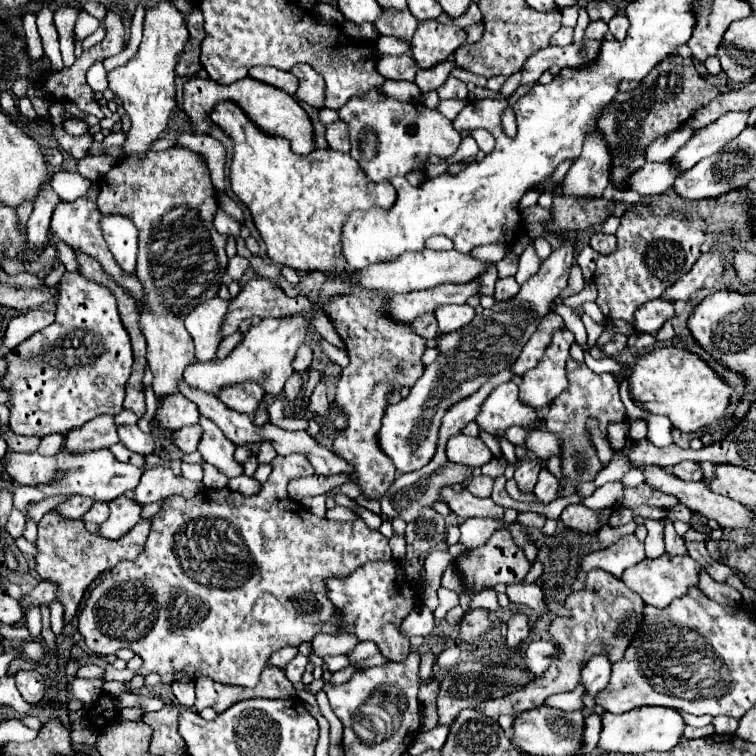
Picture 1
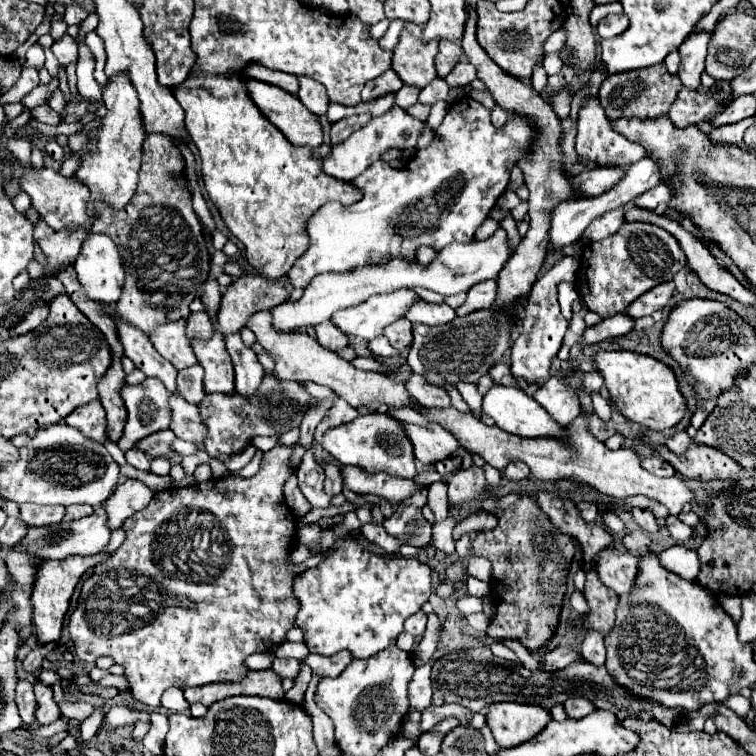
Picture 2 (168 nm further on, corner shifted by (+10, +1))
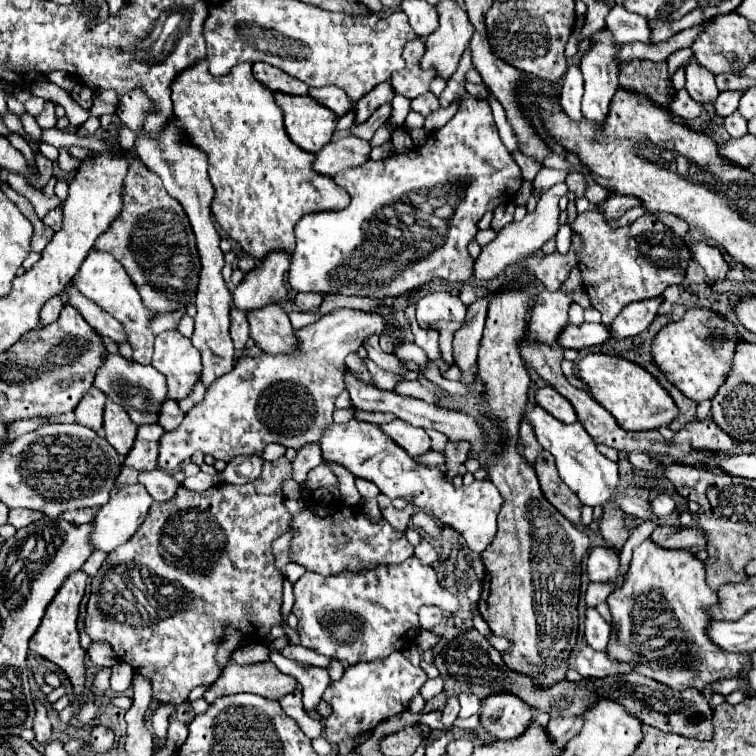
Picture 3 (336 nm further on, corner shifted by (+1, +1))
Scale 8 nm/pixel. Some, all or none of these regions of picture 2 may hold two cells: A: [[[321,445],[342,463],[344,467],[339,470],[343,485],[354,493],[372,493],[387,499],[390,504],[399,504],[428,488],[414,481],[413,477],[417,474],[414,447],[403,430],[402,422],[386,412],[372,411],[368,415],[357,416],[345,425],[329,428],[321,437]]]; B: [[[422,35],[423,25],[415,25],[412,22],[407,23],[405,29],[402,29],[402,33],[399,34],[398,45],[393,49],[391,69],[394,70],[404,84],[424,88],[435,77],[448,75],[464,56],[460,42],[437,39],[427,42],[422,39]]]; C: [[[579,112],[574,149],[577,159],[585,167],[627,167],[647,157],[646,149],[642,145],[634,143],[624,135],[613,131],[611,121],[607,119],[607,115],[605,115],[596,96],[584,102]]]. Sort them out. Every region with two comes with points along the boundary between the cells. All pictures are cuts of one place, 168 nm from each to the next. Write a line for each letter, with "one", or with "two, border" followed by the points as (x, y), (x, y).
A: two, border (344, 466), (356, 465), (369, 473), (382, 471), (393, 476), (412, 478)
B: two, border (440, 40), (438, 43), (439, 50), (434, 60), (437, 75)
C: one

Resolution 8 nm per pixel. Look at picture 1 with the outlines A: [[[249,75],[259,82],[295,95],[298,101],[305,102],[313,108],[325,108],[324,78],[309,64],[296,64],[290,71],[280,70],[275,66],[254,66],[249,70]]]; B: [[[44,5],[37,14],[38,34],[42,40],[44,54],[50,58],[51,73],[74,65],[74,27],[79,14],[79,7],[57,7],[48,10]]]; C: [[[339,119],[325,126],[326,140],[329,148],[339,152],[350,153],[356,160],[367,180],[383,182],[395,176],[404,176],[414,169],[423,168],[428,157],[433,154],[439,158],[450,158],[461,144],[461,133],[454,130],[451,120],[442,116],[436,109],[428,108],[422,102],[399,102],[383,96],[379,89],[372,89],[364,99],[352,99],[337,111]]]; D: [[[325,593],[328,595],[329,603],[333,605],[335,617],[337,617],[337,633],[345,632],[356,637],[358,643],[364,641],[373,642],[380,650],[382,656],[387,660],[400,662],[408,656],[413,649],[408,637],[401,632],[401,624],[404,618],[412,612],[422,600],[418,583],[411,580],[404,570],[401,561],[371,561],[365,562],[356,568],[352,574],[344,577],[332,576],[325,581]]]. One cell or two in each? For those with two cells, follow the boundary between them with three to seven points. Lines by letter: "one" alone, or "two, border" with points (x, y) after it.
A: two, border (288, 71), (291, 71), (298, 80), (295, 94)
B: two, border (54, 10), (52, 18), (58, 35), (62, 64), (65, 67)
C: two, border (339, 119), (345, 121), (349, 128), (350, 152)
D: one

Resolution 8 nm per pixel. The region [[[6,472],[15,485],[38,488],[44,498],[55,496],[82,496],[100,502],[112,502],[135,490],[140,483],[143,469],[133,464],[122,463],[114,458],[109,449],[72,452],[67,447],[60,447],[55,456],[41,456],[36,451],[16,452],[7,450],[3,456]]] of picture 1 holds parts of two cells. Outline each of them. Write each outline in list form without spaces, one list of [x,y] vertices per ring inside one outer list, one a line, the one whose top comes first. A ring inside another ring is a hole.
[[[60,447],[55,455],[57,471],[60,472],[57,480],[36,485],[44,498],[55,496],[82,496],[100,502],[112,502],[115,498],[124,495],[124,492],[135,490],[140,483],[143,469],[133,464],[122,463],[114,458],[109,449],[94,451],[72,452],[67,447]]]
[[[7,450],[3,456],[6,461],[6,472],[15,485],[36,487],[45,482],[57,480],[55,456],[41,456],[36,451],[16,452]]]

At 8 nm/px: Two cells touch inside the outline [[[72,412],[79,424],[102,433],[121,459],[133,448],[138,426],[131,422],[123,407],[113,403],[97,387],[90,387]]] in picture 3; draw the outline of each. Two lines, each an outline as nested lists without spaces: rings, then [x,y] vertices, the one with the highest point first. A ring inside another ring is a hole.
[[[92,386],[86,395],[80,399],[79,404],[72,411],[77,422],[98,434],[103,433],[103,414],[108,397],[103,391]]]
[[[106,400],[103,414],[103,436],[115,448],[121,459],[133,448],[138,426],[131,422],[129,414],[123,407]]]

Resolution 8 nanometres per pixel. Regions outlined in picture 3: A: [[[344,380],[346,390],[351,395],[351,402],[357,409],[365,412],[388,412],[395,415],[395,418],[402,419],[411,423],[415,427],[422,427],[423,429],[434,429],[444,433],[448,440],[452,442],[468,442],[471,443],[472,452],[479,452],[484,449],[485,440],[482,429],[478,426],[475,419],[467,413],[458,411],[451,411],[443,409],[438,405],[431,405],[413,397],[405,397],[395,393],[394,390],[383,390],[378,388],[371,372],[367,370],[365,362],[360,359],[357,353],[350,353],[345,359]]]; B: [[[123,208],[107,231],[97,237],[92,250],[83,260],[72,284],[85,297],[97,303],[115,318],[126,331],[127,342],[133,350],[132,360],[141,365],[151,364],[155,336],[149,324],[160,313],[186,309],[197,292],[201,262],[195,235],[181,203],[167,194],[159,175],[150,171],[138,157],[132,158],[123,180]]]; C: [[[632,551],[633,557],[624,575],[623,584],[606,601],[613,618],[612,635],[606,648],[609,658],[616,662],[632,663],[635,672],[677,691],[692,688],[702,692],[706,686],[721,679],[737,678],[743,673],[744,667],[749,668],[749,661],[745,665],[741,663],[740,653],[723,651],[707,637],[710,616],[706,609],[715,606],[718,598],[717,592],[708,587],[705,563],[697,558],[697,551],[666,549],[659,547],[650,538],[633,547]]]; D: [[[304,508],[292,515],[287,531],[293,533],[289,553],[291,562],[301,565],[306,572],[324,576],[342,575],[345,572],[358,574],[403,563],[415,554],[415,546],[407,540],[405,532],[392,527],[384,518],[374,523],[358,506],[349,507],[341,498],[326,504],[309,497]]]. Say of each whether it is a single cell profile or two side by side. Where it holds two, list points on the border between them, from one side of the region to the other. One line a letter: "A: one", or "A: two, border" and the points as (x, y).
A: two, border (346, 372), (350, 372), (357, 379), (375, 386)
B: two, border (92, 249), (102, 250), (111, 254), (136, 286), (143, 303), (157, 314)
C: one
D: one

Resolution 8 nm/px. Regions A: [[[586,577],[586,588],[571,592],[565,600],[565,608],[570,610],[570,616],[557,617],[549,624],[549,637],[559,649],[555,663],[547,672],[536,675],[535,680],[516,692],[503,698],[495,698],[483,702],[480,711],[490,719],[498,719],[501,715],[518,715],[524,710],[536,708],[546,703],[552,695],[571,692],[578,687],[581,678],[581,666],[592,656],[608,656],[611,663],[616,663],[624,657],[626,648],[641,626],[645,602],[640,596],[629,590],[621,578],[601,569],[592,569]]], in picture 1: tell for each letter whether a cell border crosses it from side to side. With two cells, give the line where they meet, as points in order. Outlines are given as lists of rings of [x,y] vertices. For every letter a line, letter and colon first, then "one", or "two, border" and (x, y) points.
A: one

